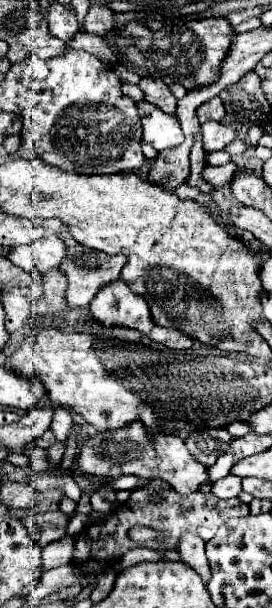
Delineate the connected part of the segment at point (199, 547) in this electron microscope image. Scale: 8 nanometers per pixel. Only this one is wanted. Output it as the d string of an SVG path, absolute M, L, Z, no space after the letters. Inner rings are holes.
M185 534L179 542L177 552L181 556L181 562L189 564L207 584L211 578L211 570L209 570L209 560L205 556L205 542L195 534Z

